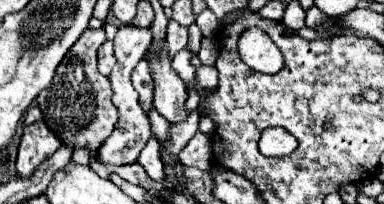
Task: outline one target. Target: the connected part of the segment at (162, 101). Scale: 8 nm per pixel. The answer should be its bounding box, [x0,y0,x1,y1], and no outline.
[149,40,187,122]

